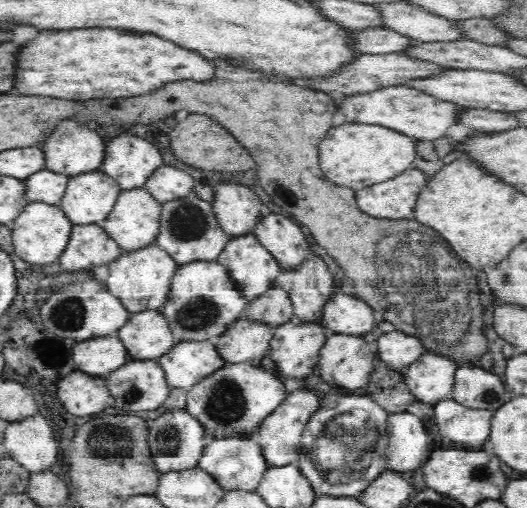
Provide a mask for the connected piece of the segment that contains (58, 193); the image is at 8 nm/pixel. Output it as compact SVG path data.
M40 169L23 180L26 198L29 201L58 205L64 196L69 175L59 171Z

